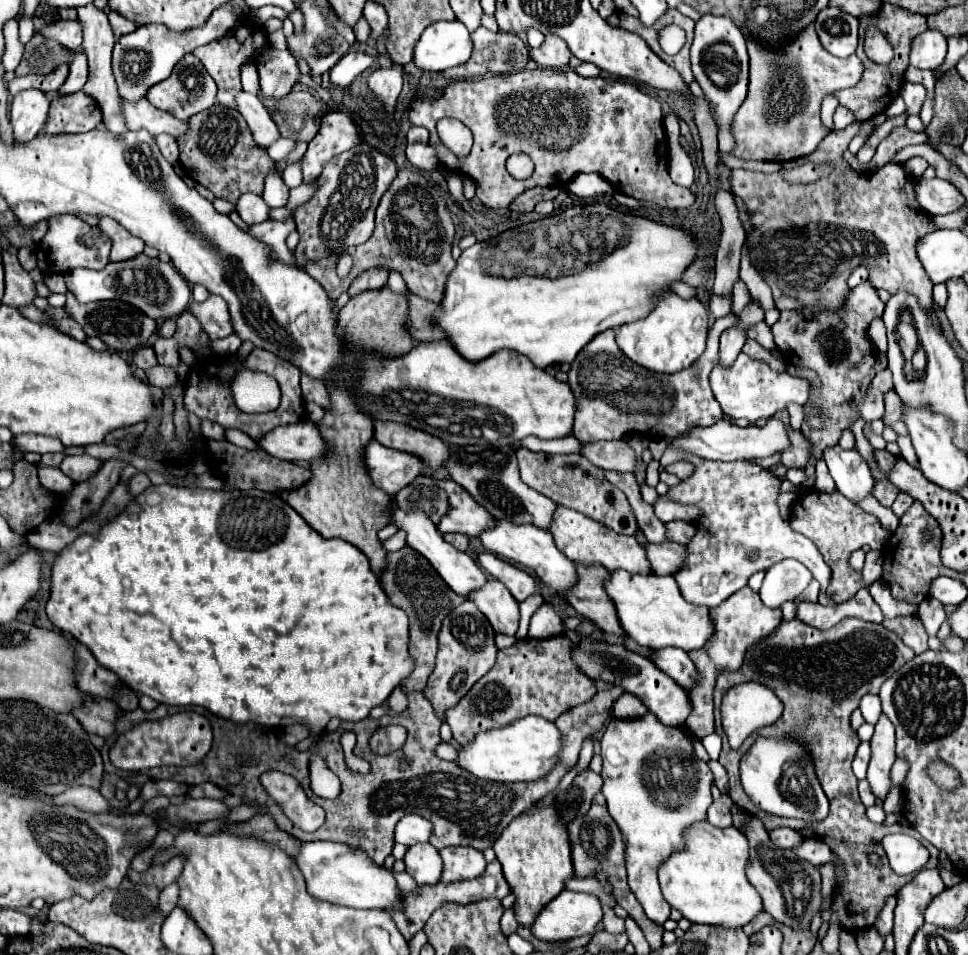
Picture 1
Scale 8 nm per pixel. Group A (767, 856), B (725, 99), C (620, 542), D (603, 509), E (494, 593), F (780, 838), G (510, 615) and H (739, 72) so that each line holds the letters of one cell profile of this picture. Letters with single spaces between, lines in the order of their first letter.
A
B H
C
D
E G
F

